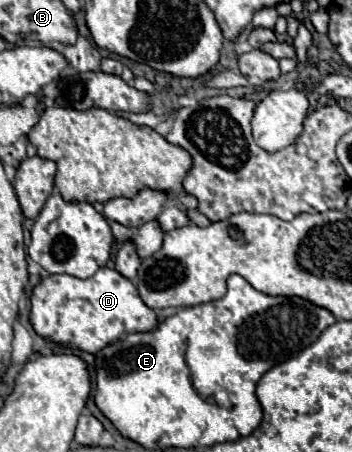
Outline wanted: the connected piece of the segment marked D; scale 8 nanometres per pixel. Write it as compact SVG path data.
M109 267L99 269L89 279L49 275L33 289L31 305L31 323L41 337L89 353L99 353L125 333L153 331L159 323L159 315L141 301L137 287Z

